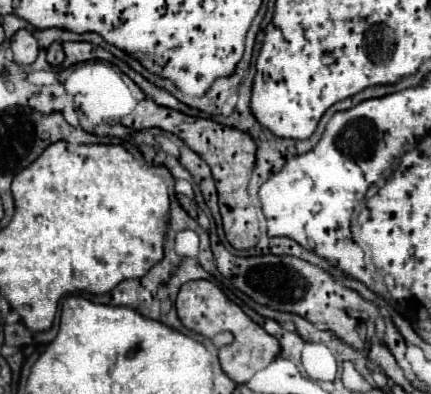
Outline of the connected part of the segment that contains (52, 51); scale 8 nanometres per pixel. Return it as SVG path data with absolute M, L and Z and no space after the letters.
M52 42L50 48L46 50L46 54L48 54L48 62L50 62L54 68L58 68L58 66L64 62L64 52L62 52L62 44L60 44L60 42Z

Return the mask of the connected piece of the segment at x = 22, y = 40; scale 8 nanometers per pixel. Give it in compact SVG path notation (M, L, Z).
M18 30L18 34L14 34L14 38L12 38L10 48L14 52L14 62L22 64L22 66L32 64L38 56L38 50L40 50L34 34L28 30Z

